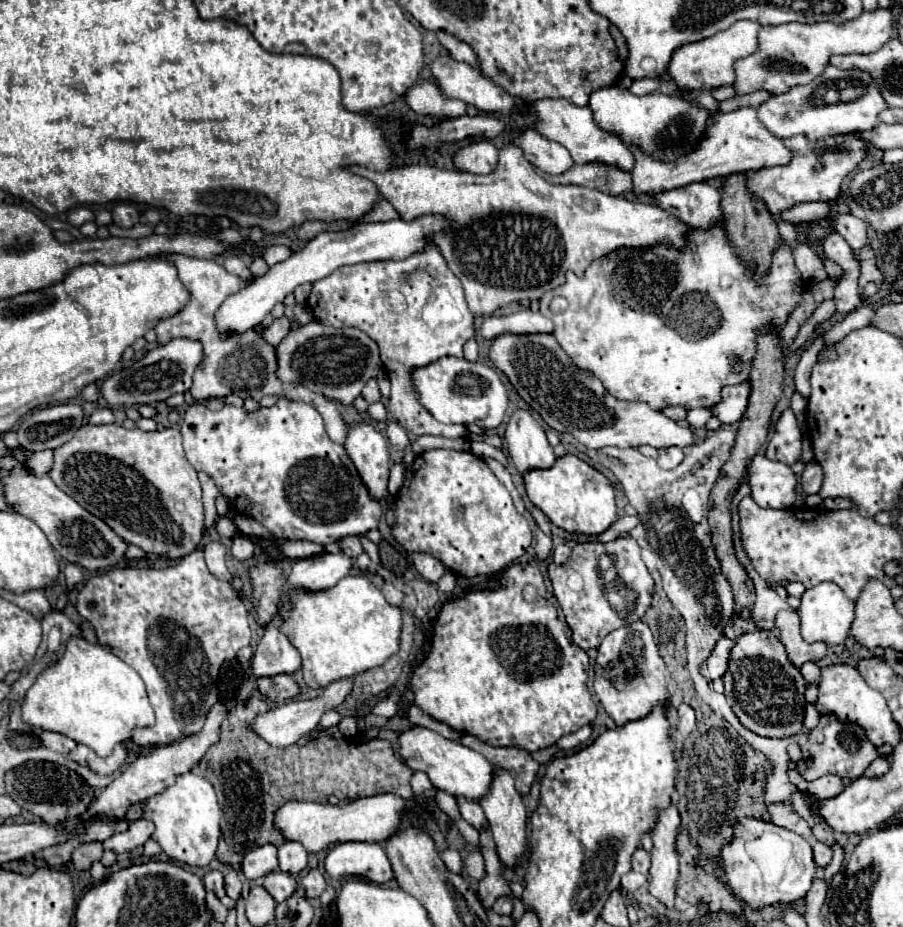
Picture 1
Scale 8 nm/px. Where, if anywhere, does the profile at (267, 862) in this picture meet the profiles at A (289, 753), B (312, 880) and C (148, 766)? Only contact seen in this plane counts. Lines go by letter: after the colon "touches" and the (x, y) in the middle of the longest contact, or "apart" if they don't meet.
A: touches (259, 846)
B: apart
C: apart

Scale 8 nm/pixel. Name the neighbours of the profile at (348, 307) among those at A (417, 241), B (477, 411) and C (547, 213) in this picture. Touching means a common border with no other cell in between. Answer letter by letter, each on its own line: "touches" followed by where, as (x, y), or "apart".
A: touches (372, 261)
B: touches (417, 392)
C: touches (458, 279)

